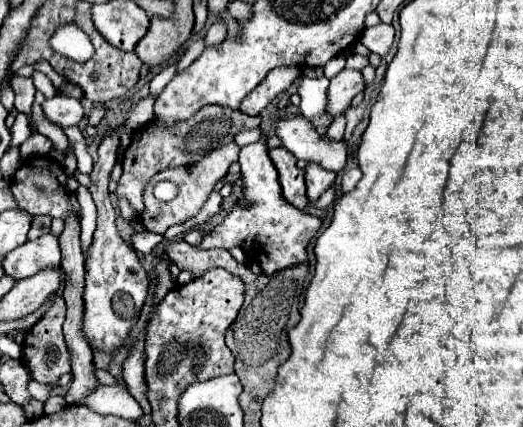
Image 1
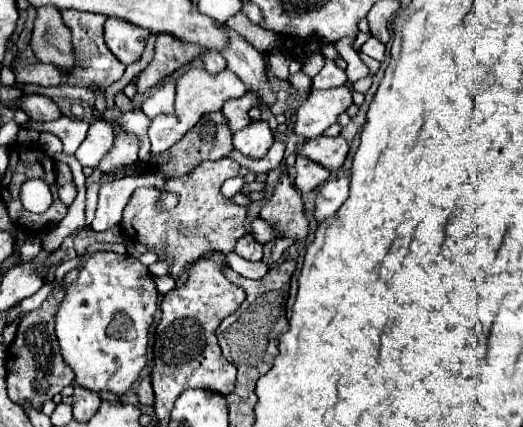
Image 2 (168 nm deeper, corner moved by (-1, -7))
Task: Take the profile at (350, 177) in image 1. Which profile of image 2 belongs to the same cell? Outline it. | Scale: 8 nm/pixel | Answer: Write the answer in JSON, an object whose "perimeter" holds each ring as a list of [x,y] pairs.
{"perimeter":[[[340,177],[334,181],[322,183],[316,199],[314,199],[314,217],[316,221],[324,221],[328,217],[334,217],[338,207],[348,199],[348,189],[350,189],[350,179]]]}

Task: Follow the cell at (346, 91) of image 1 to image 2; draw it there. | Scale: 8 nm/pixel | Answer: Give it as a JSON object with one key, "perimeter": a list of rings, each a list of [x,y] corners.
{"perimeter":[[[334,87],[326,91],[312,91],[310,97],[294,111],[296,119],[292,123],[292,133],[304,141],[310,141],[326,127],[338,121],[338,115],[352,105],[350,87]]]}

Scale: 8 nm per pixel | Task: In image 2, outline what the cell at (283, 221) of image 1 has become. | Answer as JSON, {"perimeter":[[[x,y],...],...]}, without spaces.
{"perimeter":[[[250,121],[244,129],[234,133],[234,149],[252,159],[260,159],[266,155],[274,141],[274,135],[266,121]]]}

